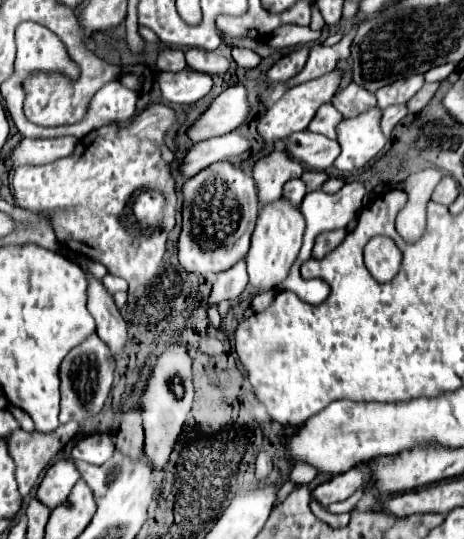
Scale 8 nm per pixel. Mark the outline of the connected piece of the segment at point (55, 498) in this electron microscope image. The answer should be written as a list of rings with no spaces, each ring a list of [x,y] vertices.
[[[58,460],[48,470],[38,486],[38,500],[48,508],[56,508],[66,502],[72,486],[80,478],[72,460]]]

